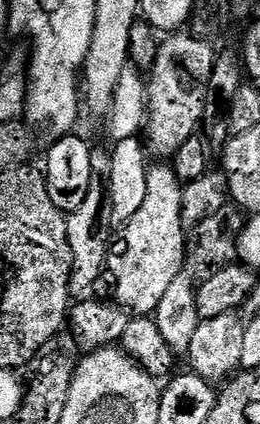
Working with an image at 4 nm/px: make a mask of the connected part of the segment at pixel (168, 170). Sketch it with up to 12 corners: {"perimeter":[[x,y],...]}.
{"perimeter":[[173,164],[147,168],[100,289],[150,315],[183,276],[187,226]]}

